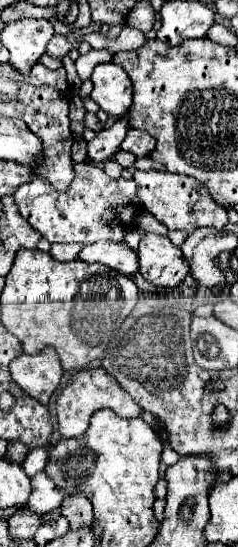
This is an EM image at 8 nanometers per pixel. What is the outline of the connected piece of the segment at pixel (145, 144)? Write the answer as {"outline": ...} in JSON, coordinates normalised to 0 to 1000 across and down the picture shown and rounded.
{"outline":[[[567,234],[534,238],[534,249],[508,263],[508,274],[559,278],[576,289],[618,285],[643,271],[651,271],[651,252],[626,249],[618,241],[592,241],[592,238],[567,238]]]}

